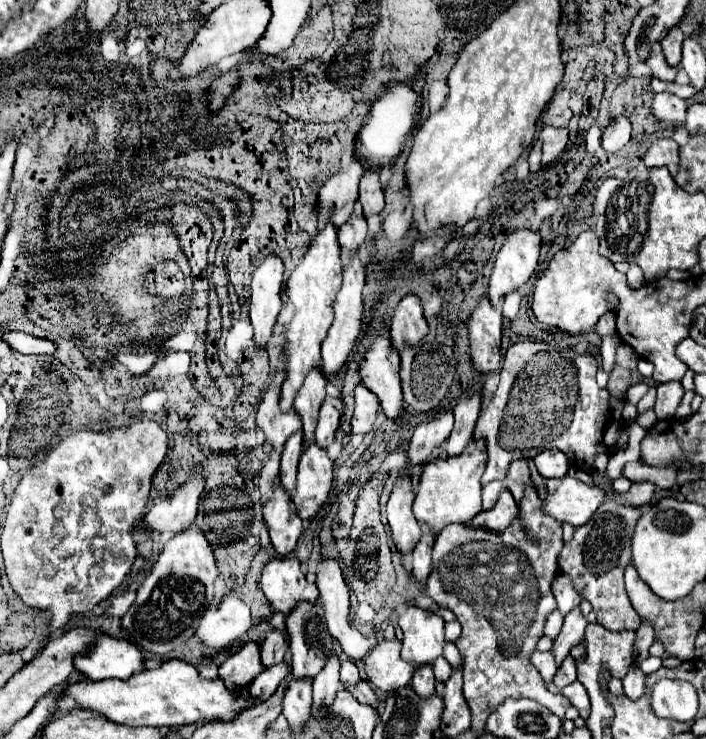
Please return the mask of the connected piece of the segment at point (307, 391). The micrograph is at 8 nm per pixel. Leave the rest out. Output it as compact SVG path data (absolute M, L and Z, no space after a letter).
M315 367L307 373L307 379L303 381L303 387L297 391L293 407L303 419L305 445L309 445L309 441L313 437L319 407L321 407L321 401L325 399L325 387L327 387L327 377L323 375L323 371L319 371L319 367Z

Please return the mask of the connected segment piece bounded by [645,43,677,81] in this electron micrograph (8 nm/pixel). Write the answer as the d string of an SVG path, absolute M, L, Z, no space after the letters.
M653 43L653 45L651 45L651 57L647 57L645 63L647 63L649 69L653 71L653 77L657 77L657 79L661 79L661 81L673 81L675 75L677 75L677 69L671 69L671 67L667 65L659 43Z

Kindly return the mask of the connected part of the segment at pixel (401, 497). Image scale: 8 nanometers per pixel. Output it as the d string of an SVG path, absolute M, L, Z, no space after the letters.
M407 475L397 477L397 481L393 483L393 493L387 501L387 519L389 519L389 529L391 529L395 547L401 553L411 551L421 537L421 527L411 511L411 505L413 505L411 477Z

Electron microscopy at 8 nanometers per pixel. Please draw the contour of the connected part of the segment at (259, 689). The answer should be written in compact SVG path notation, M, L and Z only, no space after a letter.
M283 661L283 663L277 663L275 667L267 667L251 685L249 685L249 693L253 695L253 699L257 701L265 701L269 699L279 683L291 673L291 661Z

